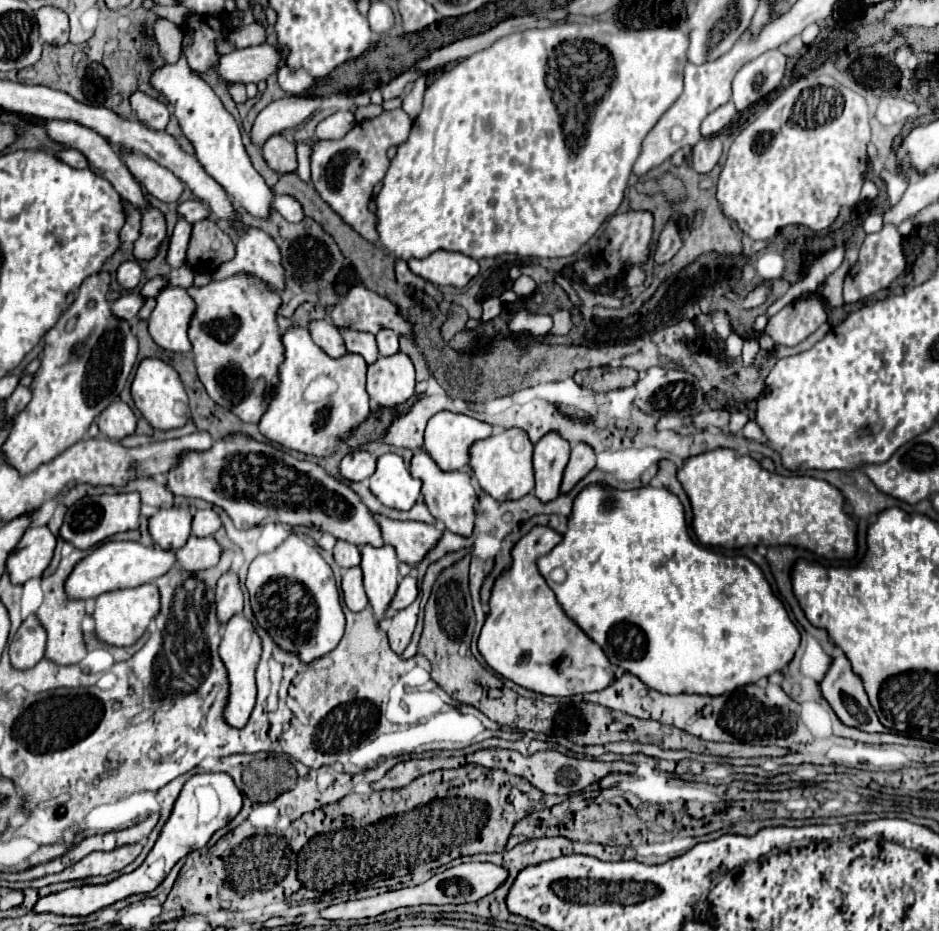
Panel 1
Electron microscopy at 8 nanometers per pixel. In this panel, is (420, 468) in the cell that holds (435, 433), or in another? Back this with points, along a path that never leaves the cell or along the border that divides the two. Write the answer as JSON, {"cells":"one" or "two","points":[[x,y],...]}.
{"cells":"two","points":[[422,449],[430,455],[430,458],[442,470],[446,472],[462,471]]}

